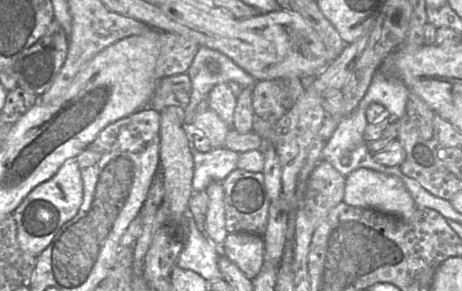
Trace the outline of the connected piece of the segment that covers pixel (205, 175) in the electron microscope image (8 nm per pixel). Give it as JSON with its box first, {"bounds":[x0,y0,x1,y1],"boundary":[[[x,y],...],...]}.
{"bounds":[193,147,238,191],"boundary":[[[225,147],[215,148],[209,152],[194,152],[193,190],[205,191],[212,182],[221,183],[237,168],[238,156],[238,152]]]}

